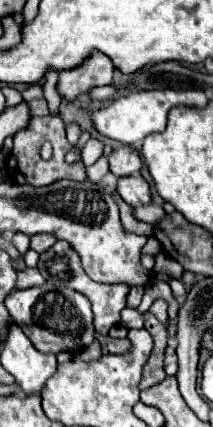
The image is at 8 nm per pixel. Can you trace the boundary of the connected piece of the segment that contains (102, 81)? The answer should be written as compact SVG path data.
M94 53L78 69L62 71L56 83L56 91L62 97L62 101L74 101L78 95L88 93L94 87L110 85L112 75L112 61L102 53Z

